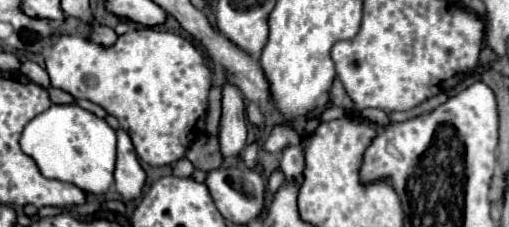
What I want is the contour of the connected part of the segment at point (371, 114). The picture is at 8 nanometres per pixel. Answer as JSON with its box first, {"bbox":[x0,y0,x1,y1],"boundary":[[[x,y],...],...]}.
{"bbox":[361,108,389,126],"boundary":[[[363,108],[361,116],[365,120],[369,120],[371,124],[375,124],[375,126],[387,126],[389,124],[389,114],[379,110],[379,108]]]}

